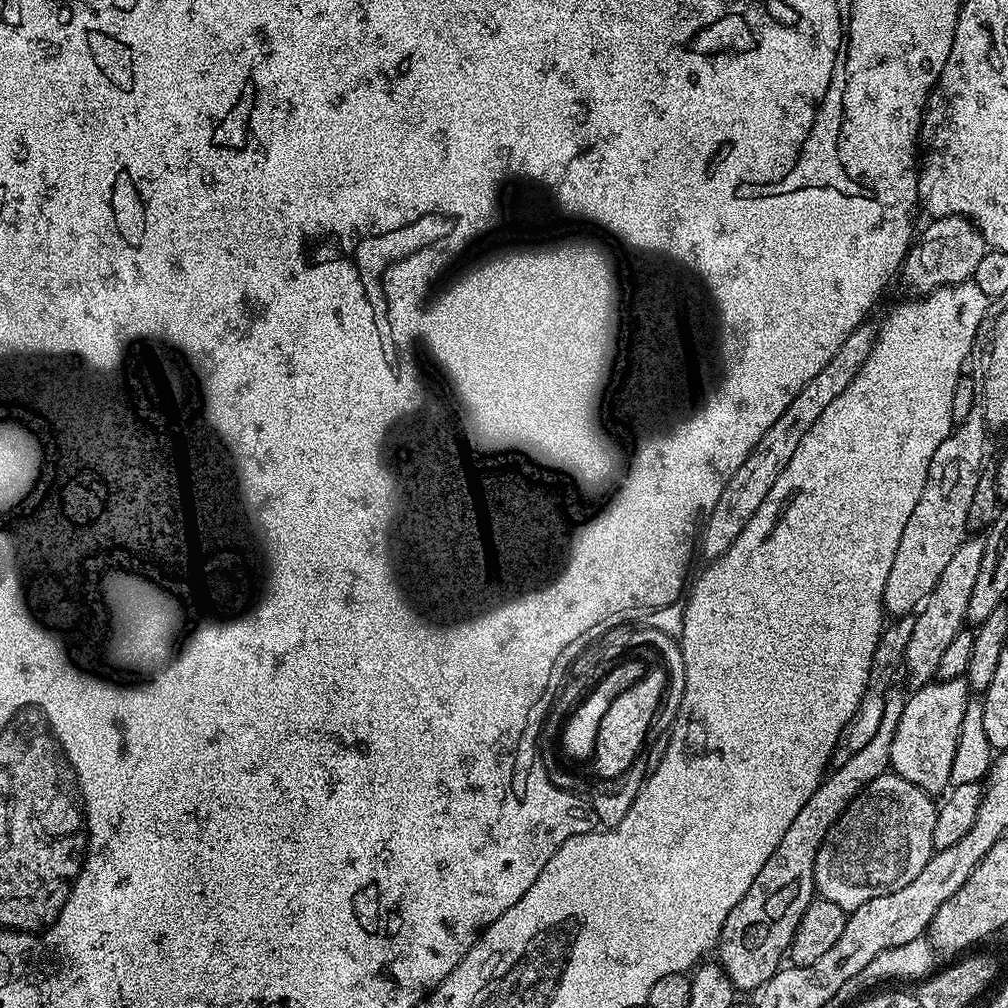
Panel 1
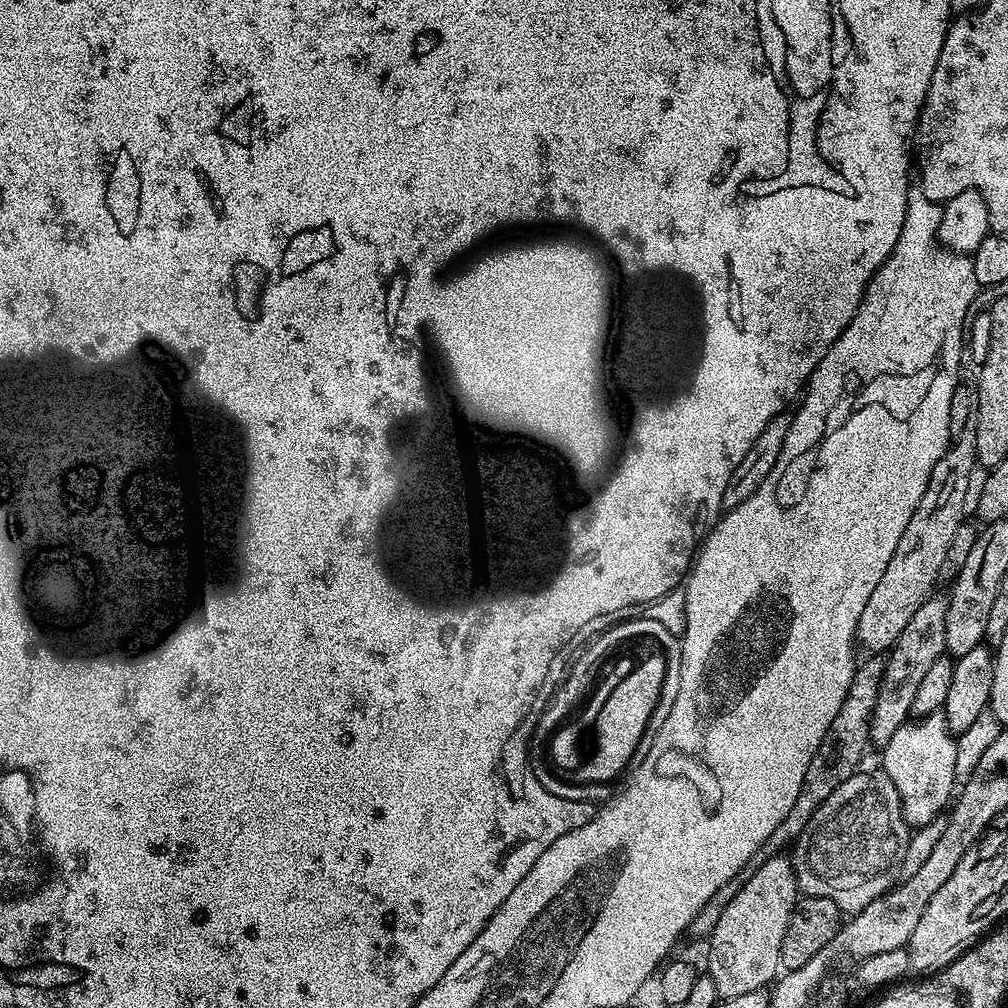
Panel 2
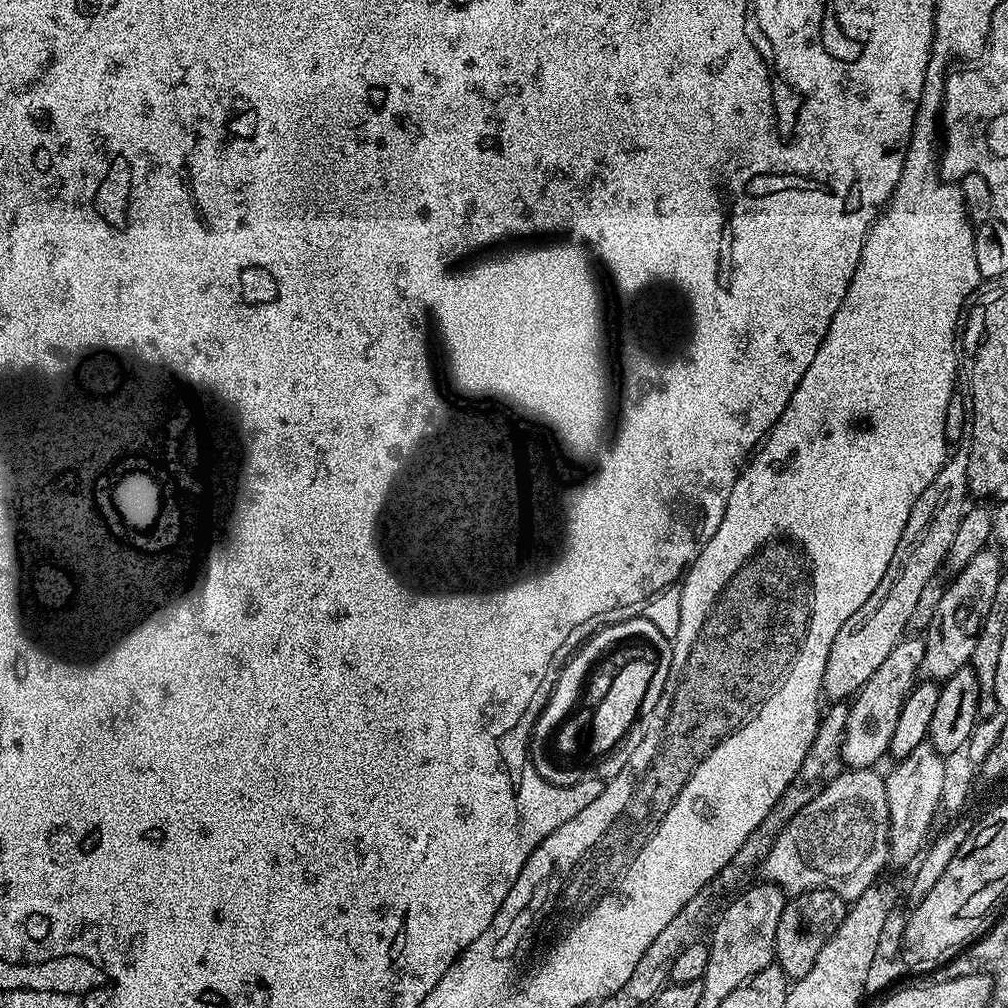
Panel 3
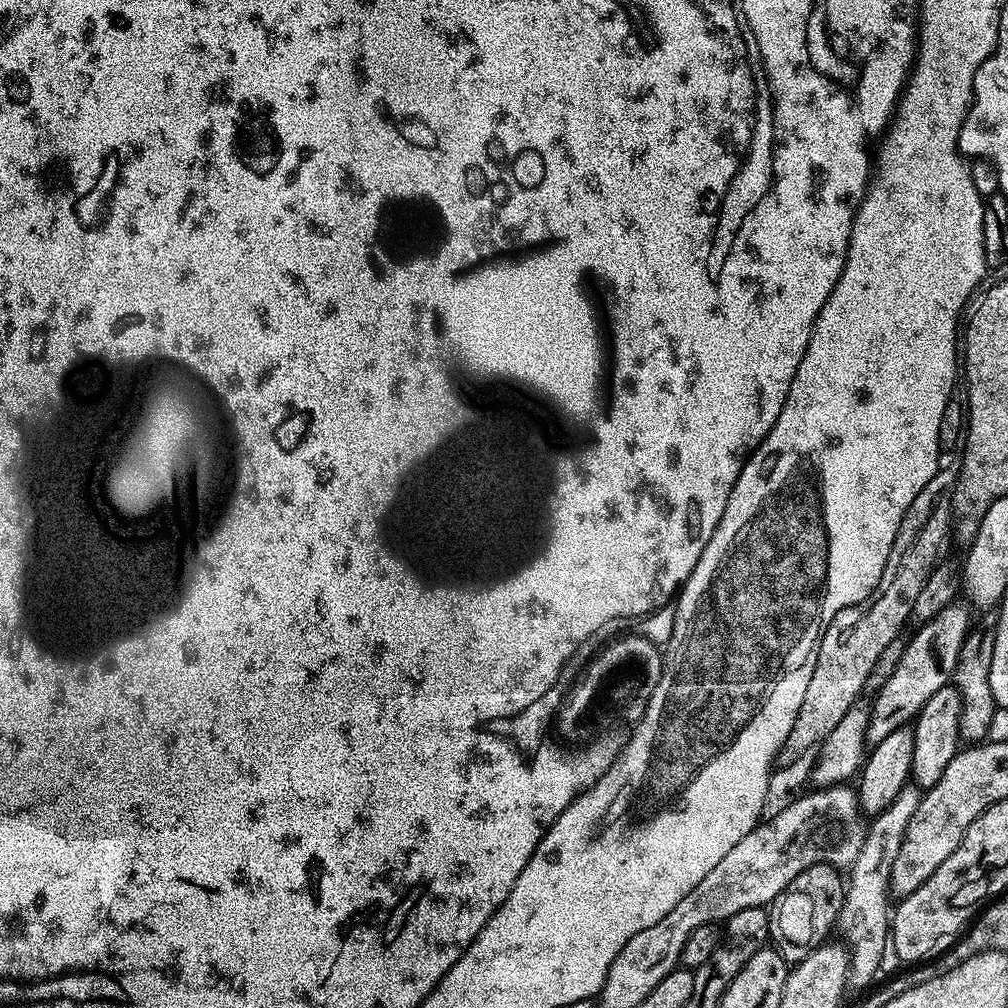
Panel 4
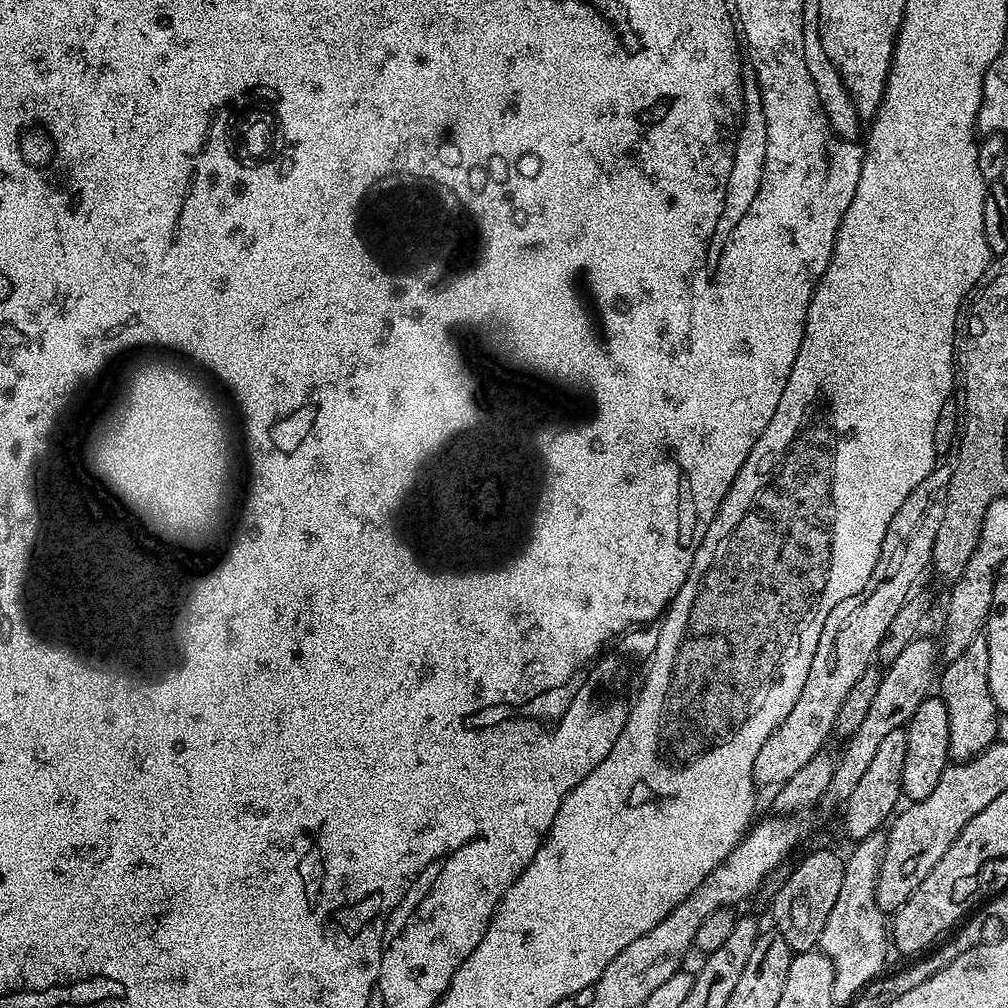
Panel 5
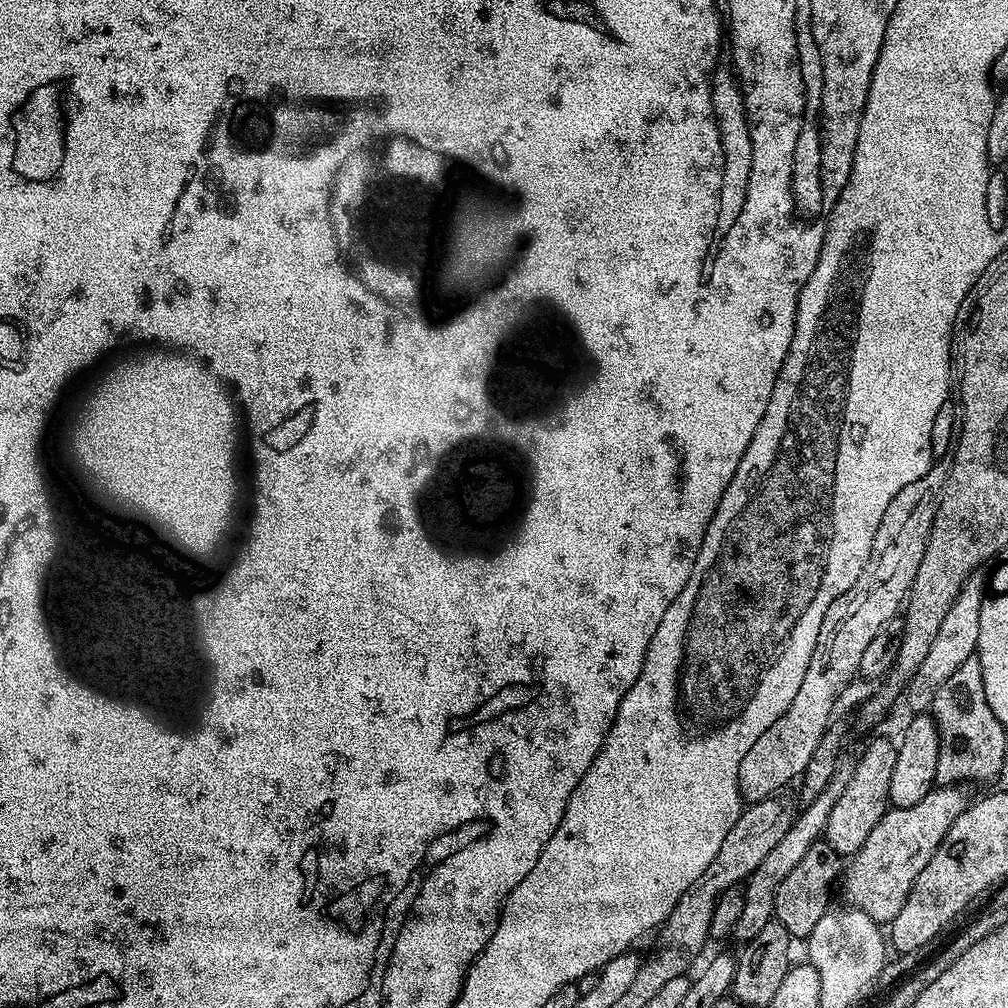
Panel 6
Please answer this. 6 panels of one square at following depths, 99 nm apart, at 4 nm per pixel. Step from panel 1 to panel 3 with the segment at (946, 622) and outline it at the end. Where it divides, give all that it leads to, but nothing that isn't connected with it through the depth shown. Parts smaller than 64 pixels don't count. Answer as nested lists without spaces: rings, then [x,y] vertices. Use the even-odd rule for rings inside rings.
[[[912,634],[899,640],[883,660],[882,666],[870,674],[870,678],[860,687],[848,707],[848,717],[844,727],[844,737],[840,743],[840,757],[849,769],[875,769],[880,759],[888,756],[890,738],[894,738],[894,726],[898,723],[898,714],[902,714],[904,700],[912,693],[924,657],[924,642],[919,635]]]

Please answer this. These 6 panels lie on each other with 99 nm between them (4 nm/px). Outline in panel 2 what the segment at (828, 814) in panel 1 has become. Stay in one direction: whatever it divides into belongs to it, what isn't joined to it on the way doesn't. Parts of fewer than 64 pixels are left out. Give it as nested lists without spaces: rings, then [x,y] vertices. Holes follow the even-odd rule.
[[[777,854],[769,860],[760,860],[747,876],[748,881],[745,879],[734,898],[730,898],[706,940],[706,974],[714,982],[720,1000],[738,998],[738,994],[750,994],[759,988],[767,989],[777,979],[782,968],[782,938],[786,938],[790,914],[796,909],[796,875],[787,855]]]

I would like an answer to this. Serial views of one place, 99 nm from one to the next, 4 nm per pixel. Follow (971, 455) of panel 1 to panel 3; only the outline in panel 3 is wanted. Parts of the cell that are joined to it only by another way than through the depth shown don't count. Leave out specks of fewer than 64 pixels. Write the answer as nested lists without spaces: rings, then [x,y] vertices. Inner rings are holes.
[[[956,450],[940,467],[934,482],[922,490],[918,502],[914,502],[906,530],[902,530],[902,538],[898,538],[898,550],[894,550],[894,558],[890,558],[890,566],[886,566],[886,574],[882,574],[878,590],[874,590],[874,594],[870,594],[870,598],[866,598],[866,602],[850,614],[850,618],[846,618],[842,630],[834,634],[824,671],[823,695],[827,699],[829,696],[829,701],[844,702],[855,697],[870,674],[882,666],[896,643],[905,639],[907,622],[921,591],[925,589],[926,582],[941,571],[950,542],[954,542],[954,534],[958,534],[958,522],[962,522],[969,503],[967,500],[970,500],[968,454],[967,451]]]

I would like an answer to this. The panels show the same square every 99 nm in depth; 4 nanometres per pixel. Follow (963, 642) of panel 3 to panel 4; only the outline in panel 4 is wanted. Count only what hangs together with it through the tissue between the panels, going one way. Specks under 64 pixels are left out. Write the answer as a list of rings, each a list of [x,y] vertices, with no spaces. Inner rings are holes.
[[[963,602],[952,604],[942,610],[932,620],[925,620],[919,625],[920,629],[907,641],[905,653],[894,674],[875,693],[876,701],[871,701],[872,725],[868,728],[869,745],[882,742],[886,734],[911,725],[917,715],[930,702],[930,694],[942,690],[942,686],[950,683],[958,654],[962,650],[964,639],[974,623],[974,616],[968,613]]]

